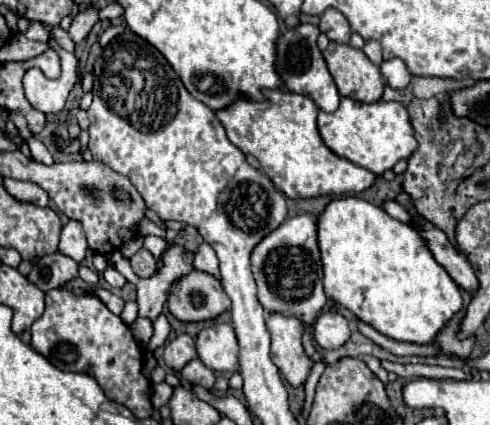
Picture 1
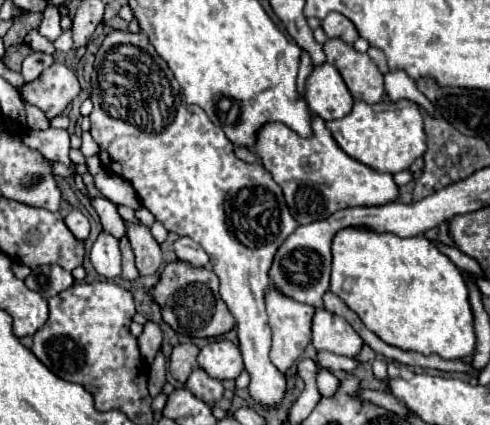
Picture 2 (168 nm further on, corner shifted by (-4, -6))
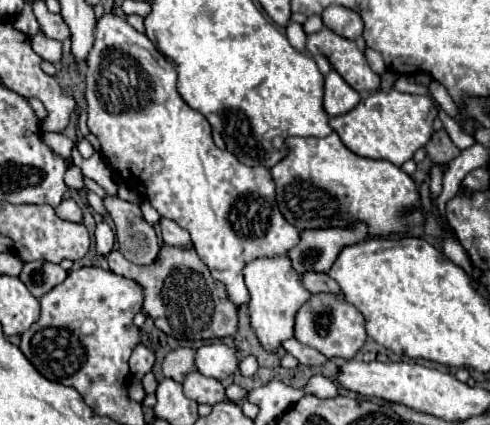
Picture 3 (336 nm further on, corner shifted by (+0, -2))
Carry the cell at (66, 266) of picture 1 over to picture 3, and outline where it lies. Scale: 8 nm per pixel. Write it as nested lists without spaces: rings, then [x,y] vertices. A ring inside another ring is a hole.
[[[34,261],[34,263],[24,263],[22,273],[18,277],[28,287],[28,291],[36,299],[40,299],[50,289],[54,289],[58,283],[62,283],[66,279],[66,275],[68,273],[60,265],[56,265],[56,263]]]

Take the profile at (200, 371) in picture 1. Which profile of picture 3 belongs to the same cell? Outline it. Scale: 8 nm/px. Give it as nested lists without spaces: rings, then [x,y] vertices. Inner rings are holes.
[[[192,371],[186,375],[184,395],[188,399],[194,399],[196,403],[204,403],[204,405],[214,405],[214,403],[220,403],[226,399],[222,383],[216,379],[208,379],[198,371]]]

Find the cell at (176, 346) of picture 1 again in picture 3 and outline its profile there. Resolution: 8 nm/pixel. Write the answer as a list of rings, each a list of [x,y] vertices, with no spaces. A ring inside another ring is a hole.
[[[182,347],[182,349],[176,349],[176,351],[170,351],[166,357],[164,357],[164,363],[162,363],[162,371],[166,377],[182,383],[184,377],[194,369],[194,351],[188,349],[188,347]]]

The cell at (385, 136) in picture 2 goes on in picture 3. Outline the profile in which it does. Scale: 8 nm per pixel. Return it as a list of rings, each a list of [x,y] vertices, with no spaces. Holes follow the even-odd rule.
[[[374,91],[360,99],[360,103],[338,117],[330,119],[330,127],[340,135],[342,143],[360,157],[386,159],[394,165],[402,165],[424,147],[432,135],[432,123],[438,115],[432,95],[410,95],[400,91]]]

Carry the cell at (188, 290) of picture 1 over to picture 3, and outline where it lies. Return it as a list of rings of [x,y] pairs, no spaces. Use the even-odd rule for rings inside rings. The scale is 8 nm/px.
[[[162,245],[158,263],[150,267],[134,265],[126,261],[118,251],[112,251],[108,255],[108,265],[114,273],[134,279],[144,287],[144,313],[150,315],[154,325],[166,335],[176,339],[198,341],[198,339],[224,339],[238,331],[236,305],[228,299],[226,287],[220,281],[212,279],[208,267],[196,255],[192,245],[190,247]]]

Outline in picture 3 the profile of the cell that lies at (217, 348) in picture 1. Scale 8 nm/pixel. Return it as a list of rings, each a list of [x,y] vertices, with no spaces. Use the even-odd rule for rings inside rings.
[[[210,343],[196,351],[196,369],[212,379],[226,379],[238,367],[238,359],[234,351],[224,343]]]

